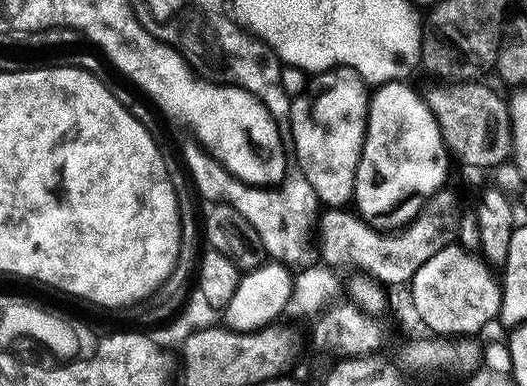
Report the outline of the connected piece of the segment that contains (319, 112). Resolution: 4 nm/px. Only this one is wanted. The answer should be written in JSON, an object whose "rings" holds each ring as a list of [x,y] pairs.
{"rings":[[[335,66],[333,70],[315,73],[310,82],[311,94],[293,95],[290,103],[290,133],[292,158],[298,161],[297,169],[312,184],[319,203],[326,208],[342,208],[354,197],[356,168],[360,164],[360,152],[366,139],[366,117],[370,107],[371,91],[356,71],[347,66]]]}

